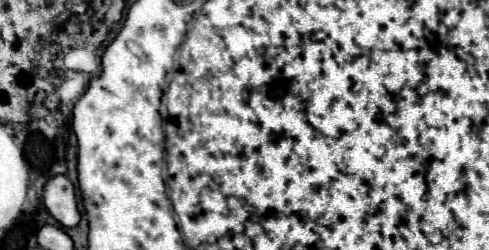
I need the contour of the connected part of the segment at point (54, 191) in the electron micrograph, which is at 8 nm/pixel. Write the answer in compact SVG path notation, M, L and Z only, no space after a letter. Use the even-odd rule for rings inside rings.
M54 175L44 185L42 203L46 205L48 213L64 227L76 227L80 221L74 185L66 175Z

